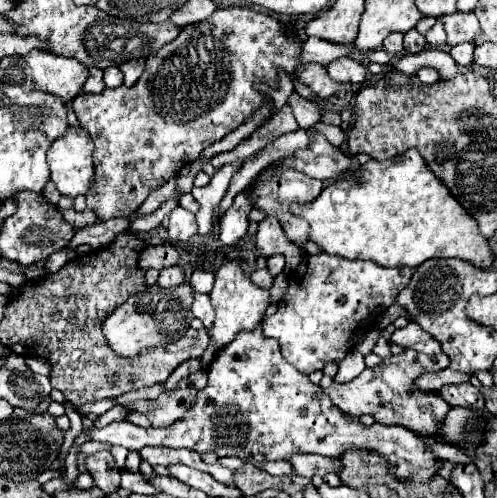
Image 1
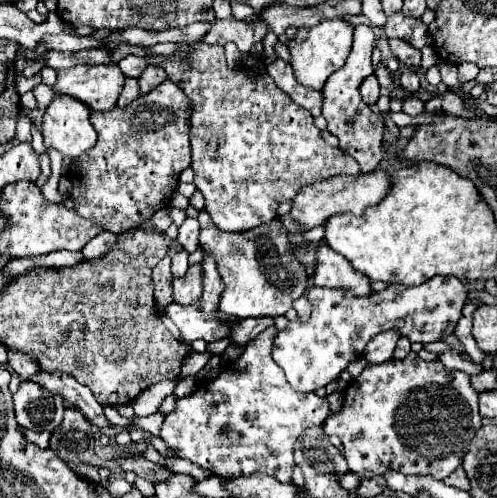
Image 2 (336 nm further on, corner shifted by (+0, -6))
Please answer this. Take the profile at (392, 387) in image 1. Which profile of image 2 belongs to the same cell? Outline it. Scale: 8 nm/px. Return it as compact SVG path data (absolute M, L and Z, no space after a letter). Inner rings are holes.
M409 352L405 360L387 360L381 364L367 364L357 380L345 390L343 406L323 424L327 436L339 436L349 470L361 478L381 476L387 470L401 474L423 474L443 480L457 470L467 454L467 446L481 426L479 392L471 386L471 376L459 370L445 368L439 360L425 362L419 354Z

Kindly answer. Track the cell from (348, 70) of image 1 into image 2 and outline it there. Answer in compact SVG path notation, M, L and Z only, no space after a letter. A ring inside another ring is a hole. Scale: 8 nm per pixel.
M369 76L369 78L361 84L361 96L363 96L363 100L365 100L367 104L375 104L377 98L379 98L379 94L381 94L381 86L379 86L377 78L375 78L375 76Z

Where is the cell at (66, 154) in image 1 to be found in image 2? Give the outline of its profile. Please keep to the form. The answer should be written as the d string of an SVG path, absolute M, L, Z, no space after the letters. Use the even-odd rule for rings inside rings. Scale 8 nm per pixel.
M55 94L43 114L45 146L57 148L63 156L77 158L97 142L97 132L89 122L91 110L81 100Z

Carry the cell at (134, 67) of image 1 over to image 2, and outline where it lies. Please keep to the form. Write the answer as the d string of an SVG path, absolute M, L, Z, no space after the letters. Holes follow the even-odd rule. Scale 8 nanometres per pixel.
M147 66L147 70L139 76L139 86L141 86L141 94L151 92L153 88L157 88L161 82L165 82L167 74L161 66Z

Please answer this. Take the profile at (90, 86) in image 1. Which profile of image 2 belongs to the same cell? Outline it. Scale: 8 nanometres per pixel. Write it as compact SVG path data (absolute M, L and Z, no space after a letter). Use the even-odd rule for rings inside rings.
M127 78L125 80L125 88L123 88L123 92L121 92L119 100L117 100L117 106L119 108L129 106L137 96L139 96L139 82L137 82L137 78Z

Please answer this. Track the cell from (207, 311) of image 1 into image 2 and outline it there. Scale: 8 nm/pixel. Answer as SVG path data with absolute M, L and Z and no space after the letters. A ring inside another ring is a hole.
M245 318L241 322L231 324L231 340L233 344L245 344L251 342L257 334L261 334L265 328L273 326L273 318Z

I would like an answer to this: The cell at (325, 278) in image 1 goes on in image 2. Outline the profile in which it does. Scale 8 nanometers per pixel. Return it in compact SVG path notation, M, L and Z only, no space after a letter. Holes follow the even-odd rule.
M435 276L427 280L421 286L401 286L401 284L391 284L383 292L371 294L371 298L355 298L349 290L331 290L331 288L311 288L307 294L309 302L313 304L311 320L307 324L303 322L291 322L283 332L279 332L273 348L273 358L281 366L281 370L287 376L287 382L297 390L297 392L315 392L317 388L327 386L331 380L339 378L341 370L347 368L349 362L357 360L363 356L363 350L367 342L377 336L379 332L393 330L397 328L401 336L407 336L411 342L439 342L445 336L453 334L455 322L461 316L461 308L467 300L467 288L463 282L455 276Z

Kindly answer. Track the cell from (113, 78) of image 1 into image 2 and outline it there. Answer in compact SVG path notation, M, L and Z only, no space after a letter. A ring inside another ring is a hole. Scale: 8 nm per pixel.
M127 56L127 58L123 58L123 60L119 62L119 68L121 68L121 72L123 72L125 76L135 76L135 78L139 78L141 72L147 68L147 62L145 62L143 58L137 58L137 56Z

